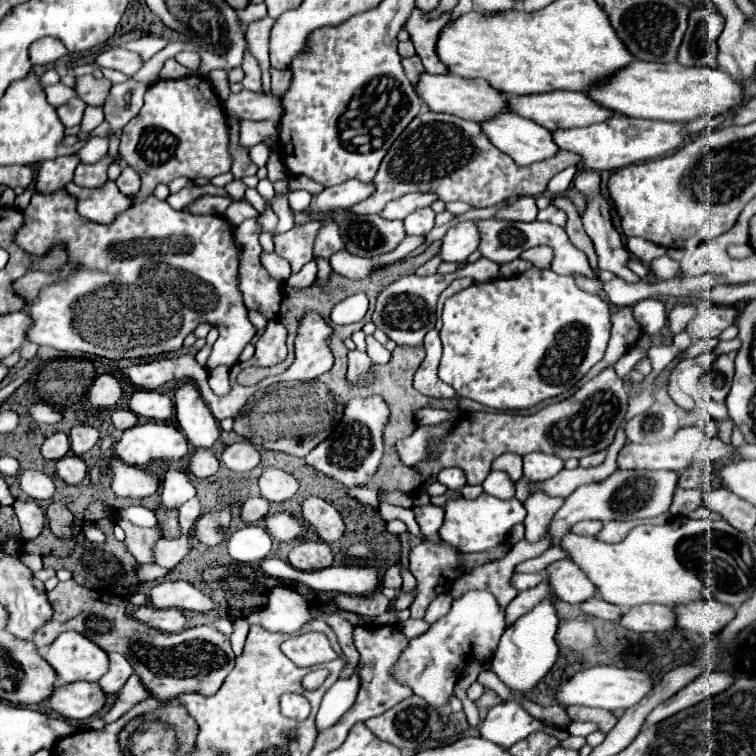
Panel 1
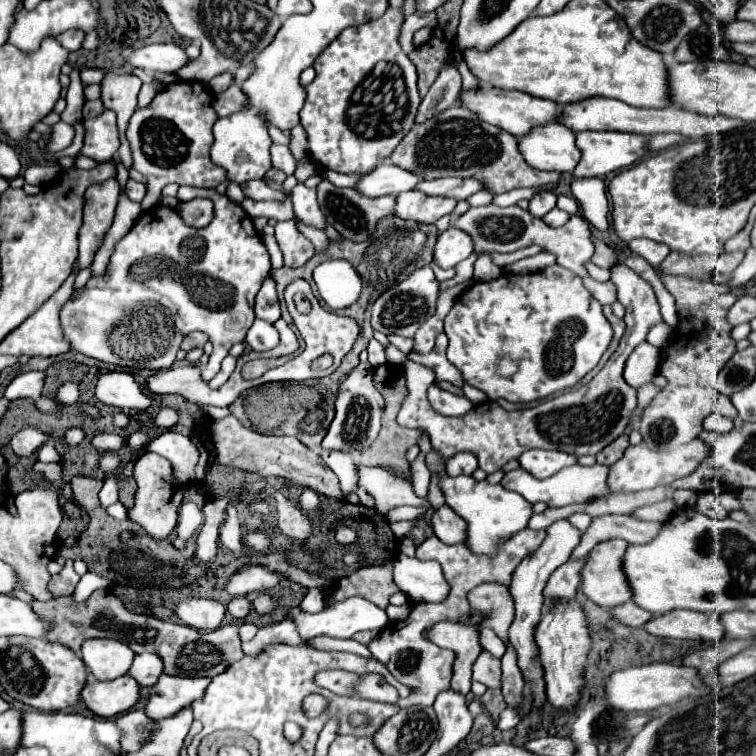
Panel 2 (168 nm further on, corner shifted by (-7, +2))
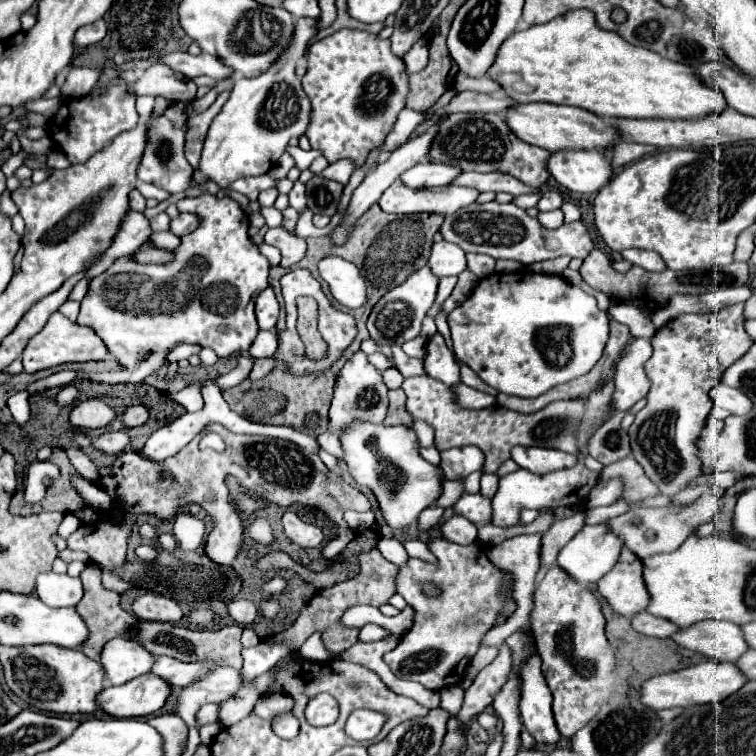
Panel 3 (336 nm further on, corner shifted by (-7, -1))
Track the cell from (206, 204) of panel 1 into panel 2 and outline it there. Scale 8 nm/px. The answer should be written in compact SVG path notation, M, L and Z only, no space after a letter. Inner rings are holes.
M193 198L189 202L179 202L177 210L183 216L183 220L195 228L207 226L213 218L213 202L207 198Z

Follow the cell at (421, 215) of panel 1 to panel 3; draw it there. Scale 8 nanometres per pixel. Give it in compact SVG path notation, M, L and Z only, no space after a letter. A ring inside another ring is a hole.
M395 181L379 199L379 207L385 213L443 213L451 215L463 205L471 205L479 197L479 191L473 187L445 185L445 187L423 187L409 189L403 181Z

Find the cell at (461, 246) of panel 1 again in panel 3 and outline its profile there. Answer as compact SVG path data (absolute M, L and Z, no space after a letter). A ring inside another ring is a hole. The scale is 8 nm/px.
M439 241L433 245L427 265L429 265L431 273L439 279L447 277L447 275L459 275L461 271L467 269L463 249L459 249L459 245L455 245L455 243L447 243L447 241Z

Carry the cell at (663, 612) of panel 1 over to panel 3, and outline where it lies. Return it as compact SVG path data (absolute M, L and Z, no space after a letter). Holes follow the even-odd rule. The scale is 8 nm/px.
M703 621L699 625L691 625L689 629L681 629L673 641L709 659L731 663L749 649L741 627L731 621Z

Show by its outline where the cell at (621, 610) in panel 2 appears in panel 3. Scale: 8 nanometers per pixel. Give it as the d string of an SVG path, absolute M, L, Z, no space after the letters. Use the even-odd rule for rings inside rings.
M639 613L631 619L631 625L635 631L643 633L643 635L651 635L651 637L671 637L679 631L679 627L663 617L655 617L651 613Z

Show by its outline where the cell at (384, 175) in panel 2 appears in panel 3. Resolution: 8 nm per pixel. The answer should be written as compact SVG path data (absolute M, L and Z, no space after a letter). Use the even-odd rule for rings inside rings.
M419 163L415 169L409 169L399 177L407 187L439 187L439 185L449 185L461 175L461 169L455 165L445 165L445 163Z

